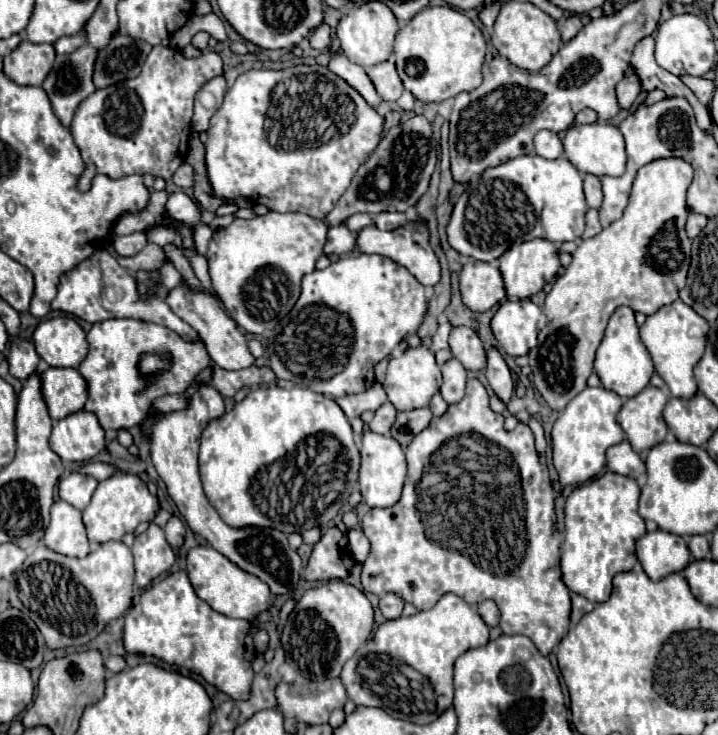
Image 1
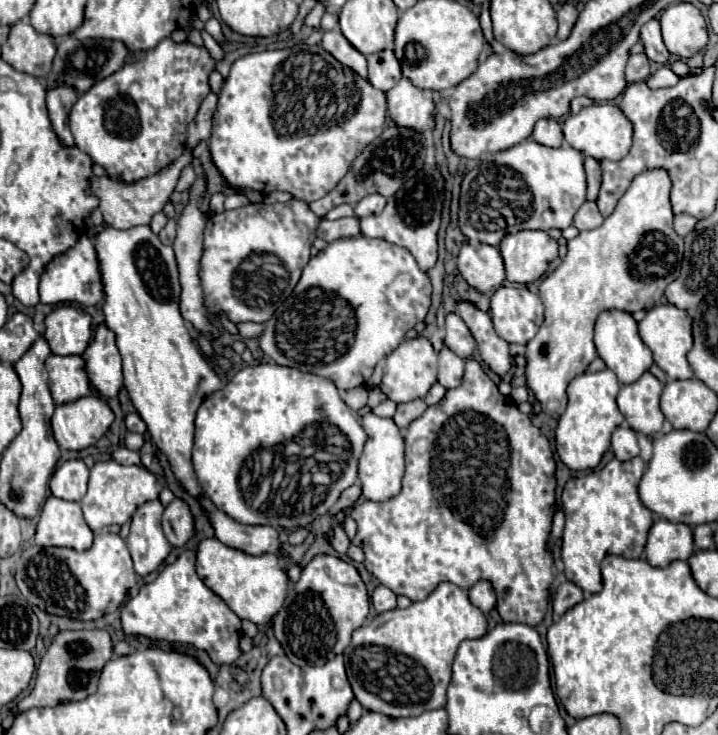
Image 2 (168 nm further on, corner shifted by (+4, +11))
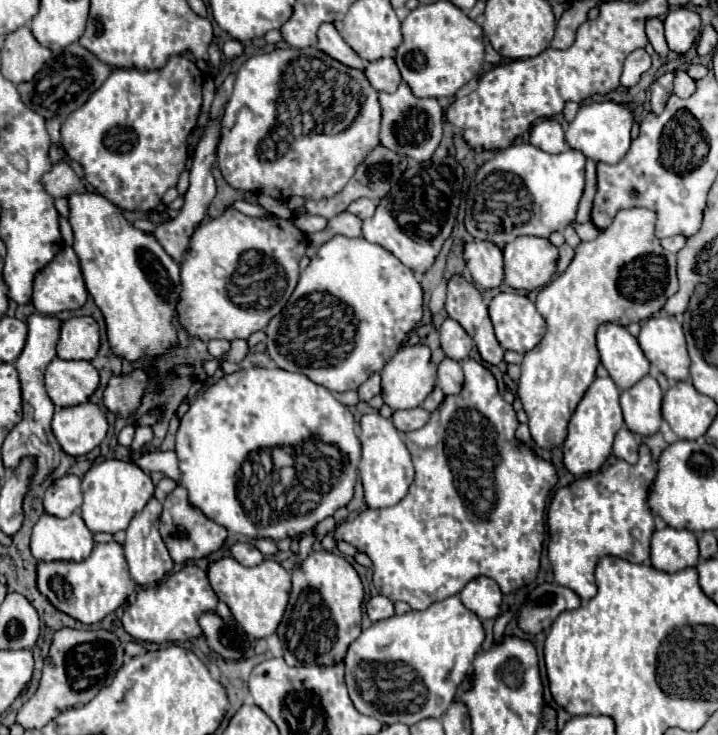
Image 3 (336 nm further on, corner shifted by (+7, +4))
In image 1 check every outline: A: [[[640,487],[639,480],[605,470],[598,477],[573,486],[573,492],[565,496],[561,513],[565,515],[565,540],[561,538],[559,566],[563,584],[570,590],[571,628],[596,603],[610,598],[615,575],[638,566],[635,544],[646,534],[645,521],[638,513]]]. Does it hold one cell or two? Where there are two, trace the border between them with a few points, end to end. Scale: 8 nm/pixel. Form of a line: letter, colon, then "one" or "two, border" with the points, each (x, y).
A: two, border (570, 593), (573, 591), (579, 593), (594, 604)

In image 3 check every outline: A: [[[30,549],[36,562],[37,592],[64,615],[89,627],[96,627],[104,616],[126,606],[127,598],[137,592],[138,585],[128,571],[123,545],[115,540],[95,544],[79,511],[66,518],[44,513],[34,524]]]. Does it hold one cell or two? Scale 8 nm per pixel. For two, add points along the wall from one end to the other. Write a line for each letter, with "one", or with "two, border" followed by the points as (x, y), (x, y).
A: two, border (94, 542), (90, 553), (80, 561), (66, 559), (37, 561)

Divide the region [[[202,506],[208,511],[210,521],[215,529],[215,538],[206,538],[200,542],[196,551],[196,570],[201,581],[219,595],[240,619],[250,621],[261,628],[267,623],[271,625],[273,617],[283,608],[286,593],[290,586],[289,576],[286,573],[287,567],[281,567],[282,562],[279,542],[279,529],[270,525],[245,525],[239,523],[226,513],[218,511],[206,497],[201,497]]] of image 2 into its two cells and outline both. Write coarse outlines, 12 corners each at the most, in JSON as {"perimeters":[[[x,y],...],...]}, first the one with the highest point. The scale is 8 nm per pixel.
{"perimeters":[[[206,497],[221,543],[254,556],[278,554],[279,529],[245,525],[218,511]],[[206,538],[201,581],[261,628],[290,586],[281,555]]]}

